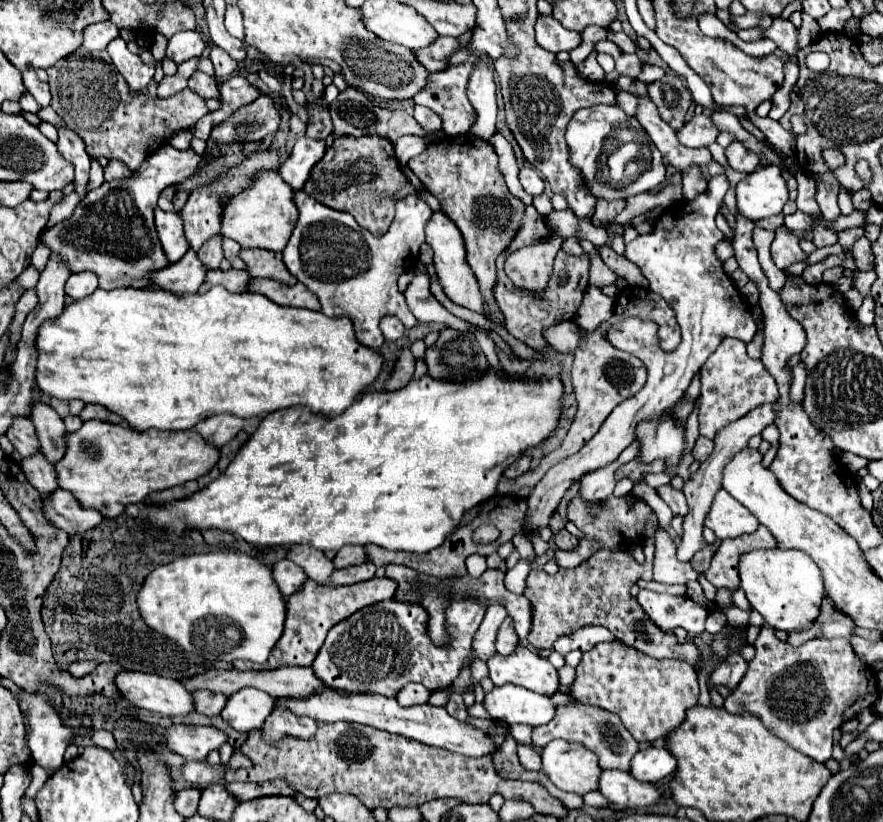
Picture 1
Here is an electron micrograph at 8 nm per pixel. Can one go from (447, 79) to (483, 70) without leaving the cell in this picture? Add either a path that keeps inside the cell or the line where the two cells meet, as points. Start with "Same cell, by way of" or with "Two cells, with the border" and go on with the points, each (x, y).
Two cells, with the border (469, 133), (469, 129), (473, 127), (476, 121), (476, 113), (468, 100), (466, 88), (468, 78), (472, 73), (478, 56)

